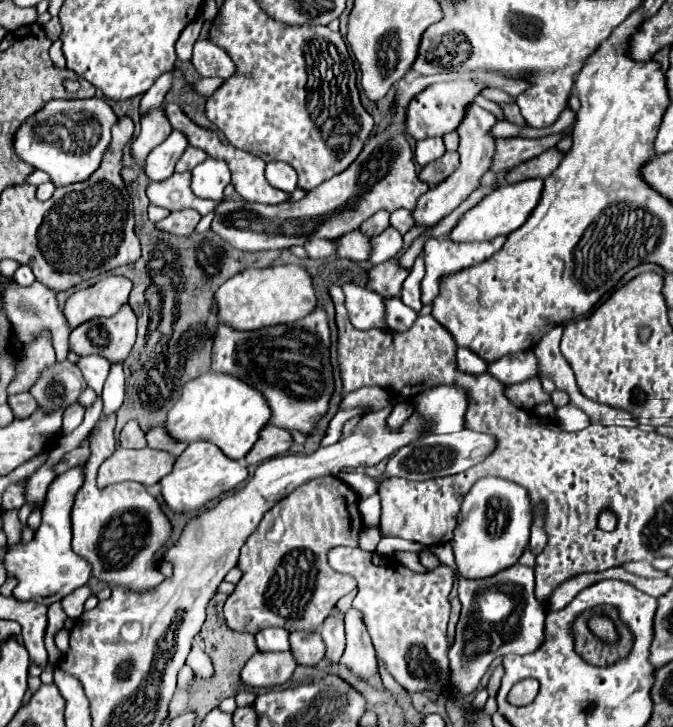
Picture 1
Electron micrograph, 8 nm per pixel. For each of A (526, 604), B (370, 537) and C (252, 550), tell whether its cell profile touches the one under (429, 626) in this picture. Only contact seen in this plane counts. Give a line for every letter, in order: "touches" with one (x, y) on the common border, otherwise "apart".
A: touches (450, 668)
B: touches (366, 550)
C: touches (338, 570)

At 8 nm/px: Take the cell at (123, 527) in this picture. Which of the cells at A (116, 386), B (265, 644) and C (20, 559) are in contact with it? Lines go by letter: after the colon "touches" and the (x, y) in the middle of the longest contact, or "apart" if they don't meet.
A: touches (109, 415)
B: apart
C: touches (70, 526)

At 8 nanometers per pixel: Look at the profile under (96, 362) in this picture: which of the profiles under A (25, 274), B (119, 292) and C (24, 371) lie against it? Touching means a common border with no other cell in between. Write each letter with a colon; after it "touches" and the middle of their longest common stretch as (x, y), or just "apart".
A: apart
B: apart
C: apart

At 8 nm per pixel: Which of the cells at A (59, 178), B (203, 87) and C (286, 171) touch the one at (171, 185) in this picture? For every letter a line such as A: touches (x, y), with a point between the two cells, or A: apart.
A: apart
B: apart
C: apart

